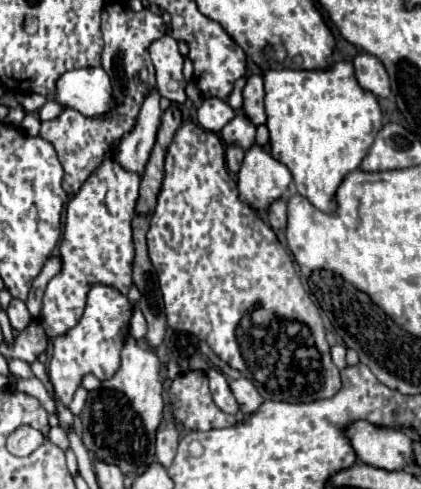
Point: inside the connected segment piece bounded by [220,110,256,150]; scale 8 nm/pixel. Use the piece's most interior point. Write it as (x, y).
(239, 129)

